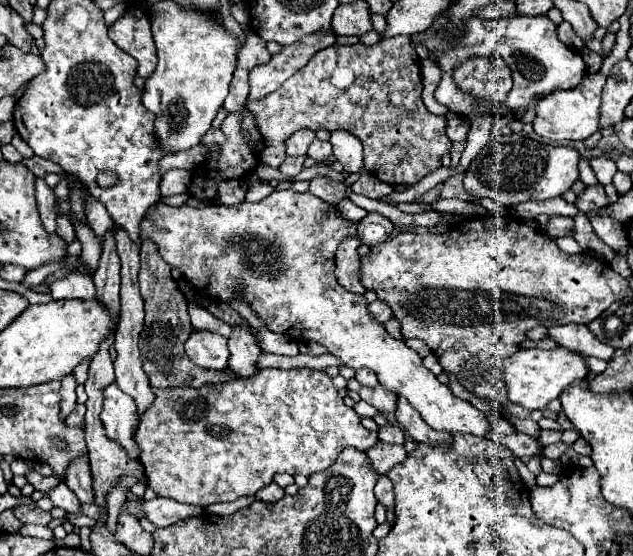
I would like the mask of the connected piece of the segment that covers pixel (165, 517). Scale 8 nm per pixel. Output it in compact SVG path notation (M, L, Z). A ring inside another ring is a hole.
M154 498L154 500L140 500L144 516L156 526L156 528L166 528L172 526L184 518L192 518L202 514L200 506L192 504L180 504L170 498Z

